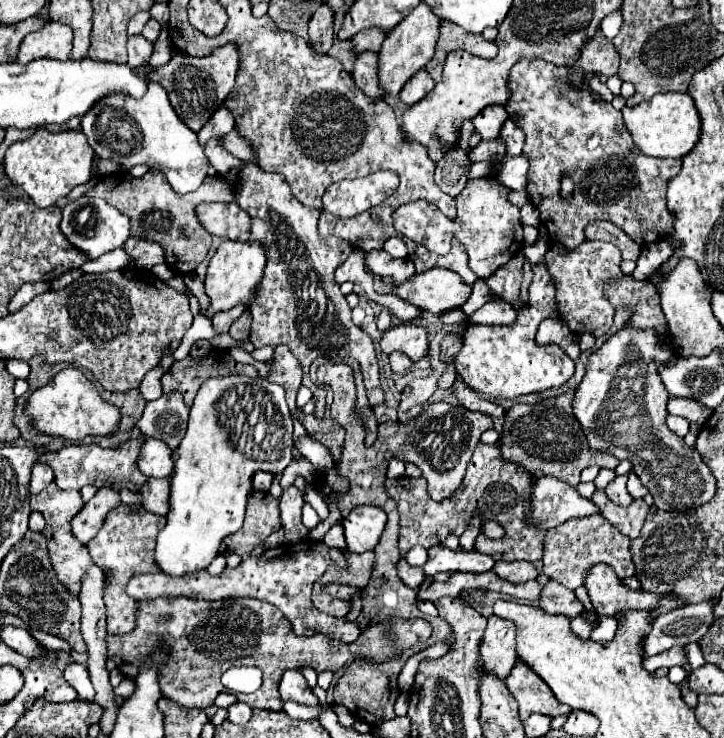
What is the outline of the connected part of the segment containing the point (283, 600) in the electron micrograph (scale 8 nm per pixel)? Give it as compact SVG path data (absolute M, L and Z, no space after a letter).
M302 540L298 544L282 544L278 548L266 550L262 556L252 556L240 566L232 570L224 570L218 576L210 576L206 570L194 572L190 576L166 576L166 574L140 574L130 580L126 586L128 596L134 600L152 600L158 596L186 596L196 600L226 600L226 598L258 598L264 602L274 604L292 624L294 634L312 636L312 634L326 634L334 640L342 642L354 642L360 636L358 622L344 622L342 618L328 616L324 612L318 612L310 600L312 584L324 574L326 566L332 562L330 548L324 542L316 540Z

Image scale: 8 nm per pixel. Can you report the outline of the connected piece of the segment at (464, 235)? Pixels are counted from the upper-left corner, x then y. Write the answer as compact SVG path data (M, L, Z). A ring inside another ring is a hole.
M488 176L488 178L470 180L470 184L466 184L462 194L458 194L456 198L458 216L456 216L456 226L452 222L450 234L464 244L466 254L470 258L468 262L470 270L478 278L488 278L490 272L496 272L502 264L506 264L506 260L510 260L522 248L524 238L520 224L520 208L510 204L508 194L510 188L502 186L496 176ZM510 246L512 246L512 254L510 254Z

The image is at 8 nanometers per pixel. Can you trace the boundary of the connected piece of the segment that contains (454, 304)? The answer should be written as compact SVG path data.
M434 268L422 274L414 274L410 280L392 288L392 294L408 304L414 304L432 314L460 308L472 288L466 286L456 272Z

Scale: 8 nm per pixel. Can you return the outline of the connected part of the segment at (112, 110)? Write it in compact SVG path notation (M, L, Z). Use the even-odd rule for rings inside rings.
M156 82L148 84L148 90L140 100L124 94L106 96L100 100L82 118L82 132L86 134L96 156L114 160L124 168L132 168L136 164L144 164L152 170L158 168L168 178L170 186L174 186L180 194L194 192L208 174L208 160L198 144L198 136L182 124L170 106L168 94Z

